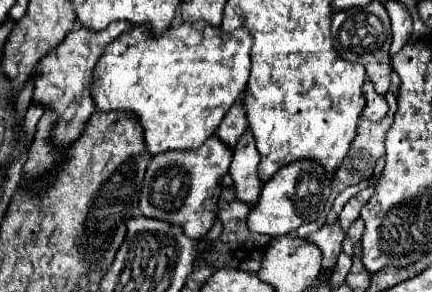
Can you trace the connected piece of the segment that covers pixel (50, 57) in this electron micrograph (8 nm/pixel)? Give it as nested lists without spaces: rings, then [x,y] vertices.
[[[111,22],[107,30],[93,32],[89,28],[77,28],[71,30],[63,42],[51,50],[47,56],[43,56],[37,64],[37,74],[35,74],[35,94],[33,100],[41,102],[45,108],[53,110],[59,116],[59,122],[55,124],[53,132],[53,142],[57,146],[57,158],[63,158],[63,148],[67,148],[71,142],[75,142],[89,116],[95,112],[95,102],[91,96],[91,86],[93,86],[93,70],[105,50],[105,46],[115,40],[121,32],[129,30],[129,22]]]

